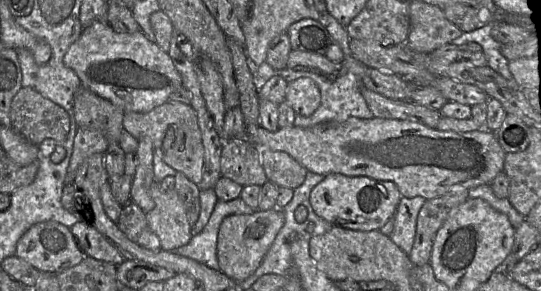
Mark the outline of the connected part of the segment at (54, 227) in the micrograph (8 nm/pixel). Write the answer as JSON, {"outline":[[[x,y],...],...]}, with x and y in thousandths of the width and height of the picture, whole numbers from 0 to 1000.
{"outline":[[[102,759],[57,777],[35,821],[30,876],[85,938],[109,938],[157,883],[131,787]]]}

